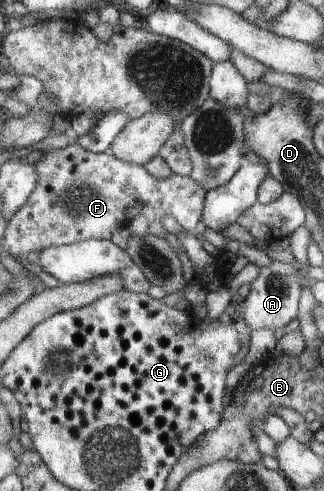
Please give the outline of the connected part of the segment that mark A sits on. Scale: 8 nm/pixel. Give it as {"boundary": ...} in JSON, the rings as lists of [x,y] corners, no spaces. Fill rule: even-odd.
{"boundary":[[[272,260],[270,264],[260,268],[260,274],[250,284],[250,294],[240,307],[240,312],[244,314],[246,327],[250,331],[260,329],[275,331],[296,319],[303,292],[303,287],[298,284],[298,275],[302,276],[298,266],[277,260]]]}

